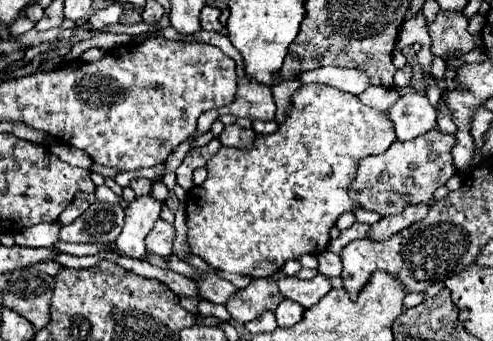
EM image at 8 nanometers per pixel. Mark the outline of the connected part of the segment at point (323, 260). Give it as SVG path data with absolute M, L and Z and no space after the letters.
M324 250L324 252L318 254L318 260L320 260L318 272L322 272L324 276L338 278L342 274L342 260L340 260L338 254L334 254L330 250Z

